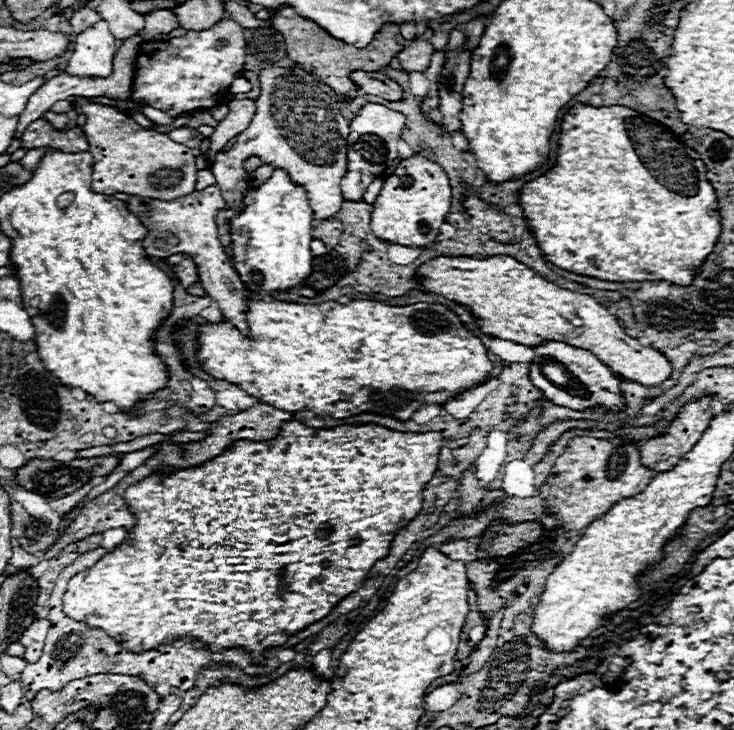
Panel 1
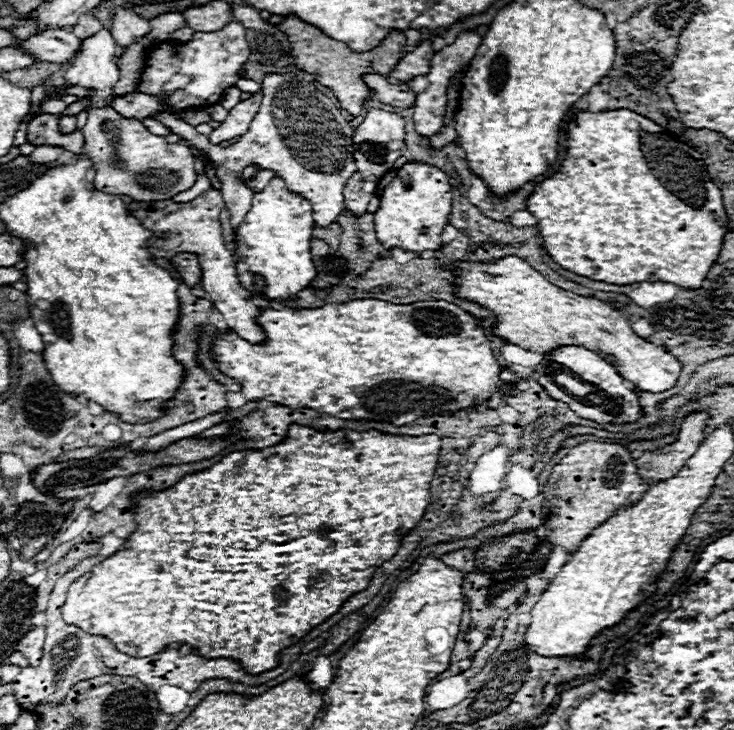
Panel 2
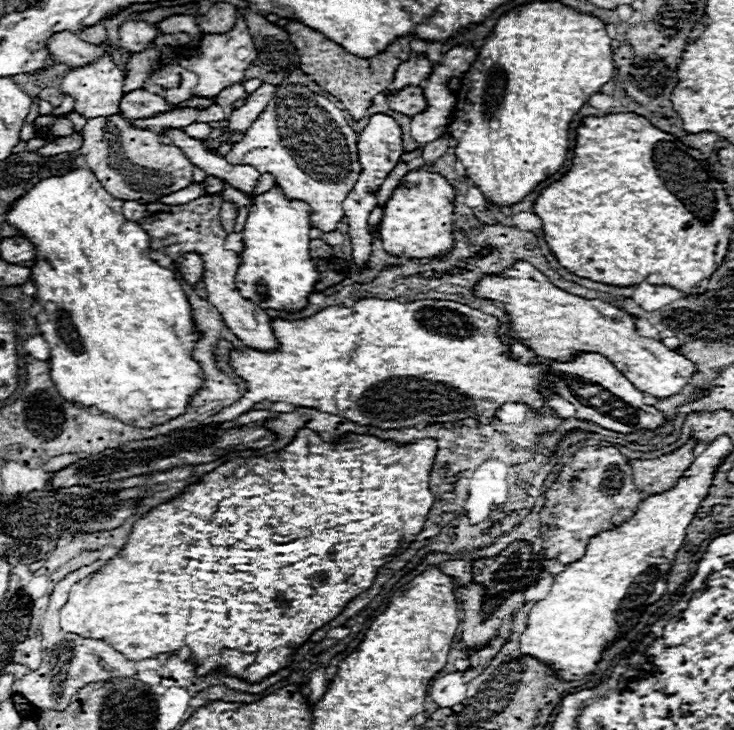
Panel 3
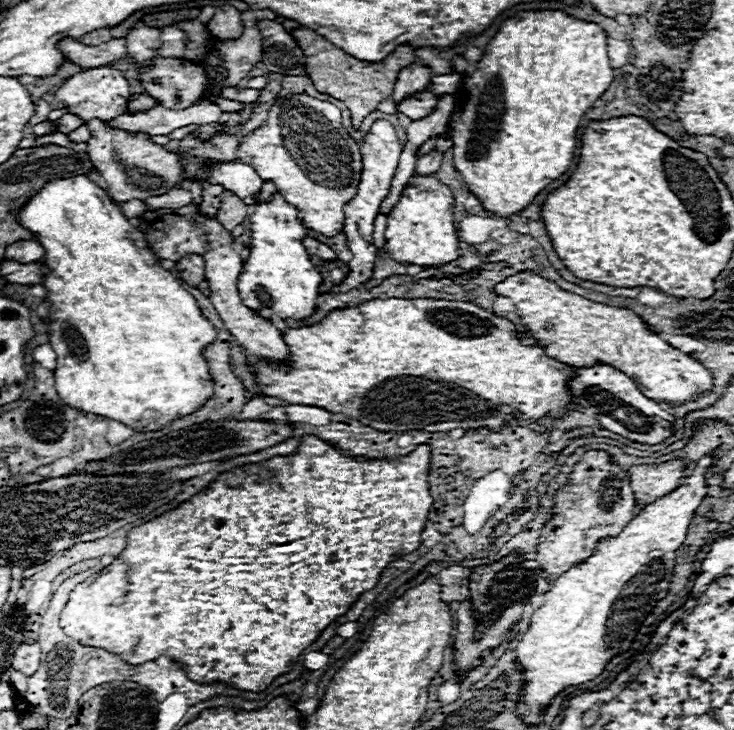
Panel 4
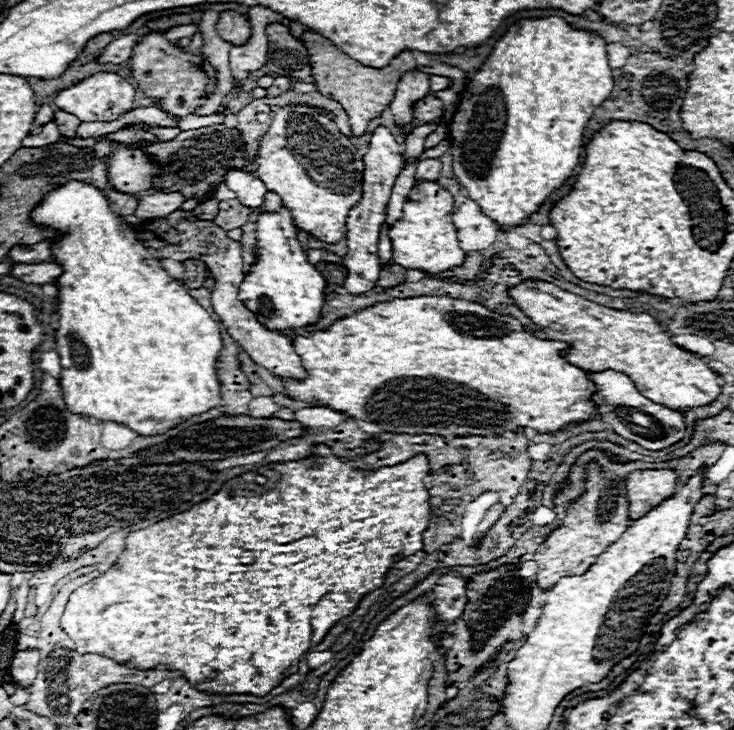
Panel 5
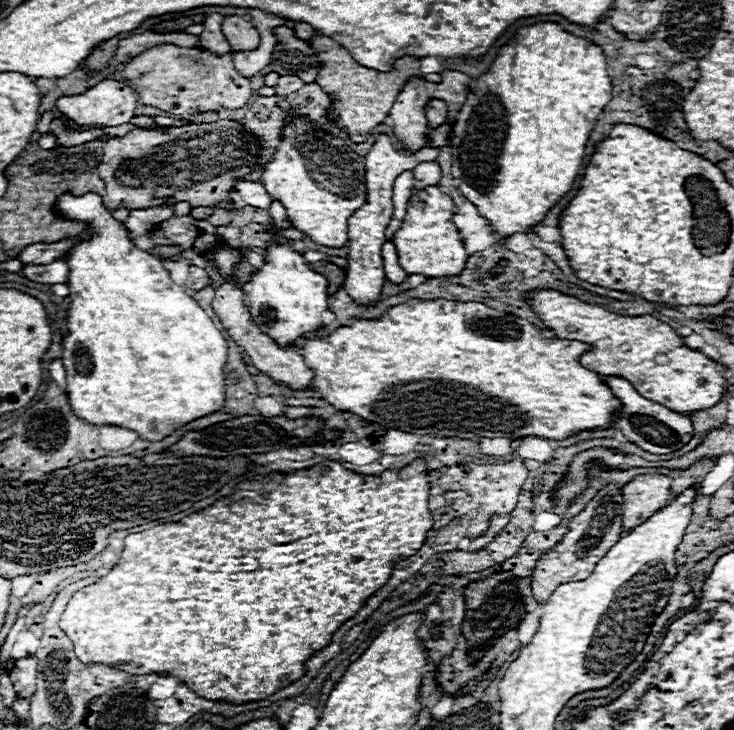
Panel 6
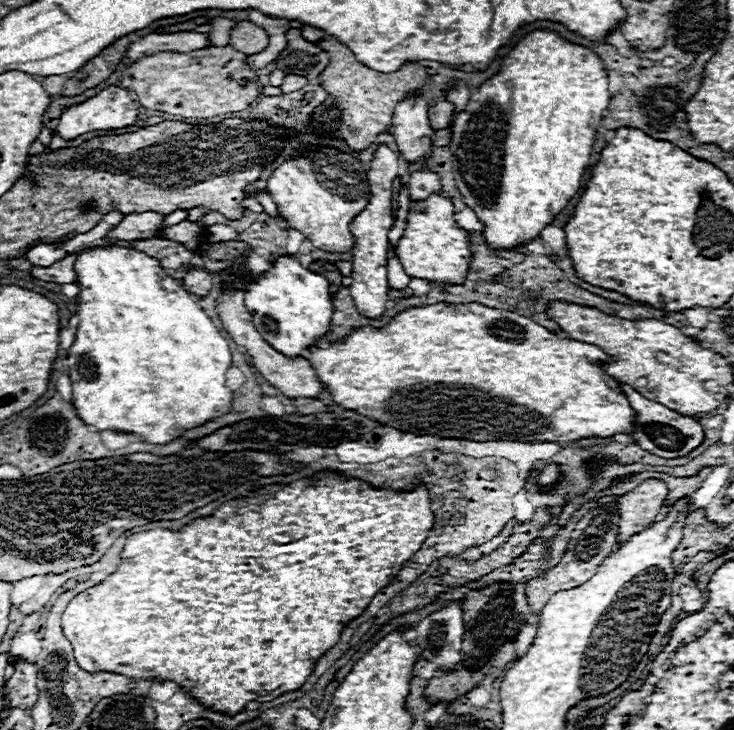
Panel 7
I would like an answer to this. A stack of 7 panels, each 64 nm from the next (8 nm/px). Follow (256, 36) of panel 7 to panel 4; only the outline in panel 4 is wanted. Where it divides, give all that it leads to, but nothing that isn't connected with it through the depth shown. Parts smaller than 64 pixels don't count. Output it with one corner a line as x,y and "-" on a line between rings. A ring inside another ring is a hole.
218,6
206,28
216,38
238,38
242,32
240,12
232,6

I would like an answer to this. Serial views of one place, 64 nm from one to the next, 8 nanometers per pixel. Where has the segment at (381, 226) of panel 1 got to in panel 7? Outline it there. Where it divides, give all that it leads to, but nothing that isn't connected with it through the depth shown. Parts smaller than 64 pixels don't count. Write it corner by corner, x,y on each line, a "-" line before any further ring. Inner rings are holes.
432,194
410,204
406,230
396,244
396,256
410,278
424,278
438,284
462,284
470,266
470,246
466,232
454,222
454,204
442,194

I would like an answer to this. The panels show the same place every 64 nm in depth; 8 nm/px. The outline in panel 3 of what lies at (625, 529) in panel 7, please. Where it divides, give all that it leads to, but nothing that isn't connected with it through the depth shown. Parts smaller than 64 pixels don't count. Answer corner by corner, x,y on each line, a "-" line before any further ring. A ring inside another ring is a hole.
690,438
684,446
676,448
670,454
652,458
652,460
632,460
632,472
636,484
642,488
642,492
654,494
654,492
664,492
668,490
692,464
694,458
694,446
696,438

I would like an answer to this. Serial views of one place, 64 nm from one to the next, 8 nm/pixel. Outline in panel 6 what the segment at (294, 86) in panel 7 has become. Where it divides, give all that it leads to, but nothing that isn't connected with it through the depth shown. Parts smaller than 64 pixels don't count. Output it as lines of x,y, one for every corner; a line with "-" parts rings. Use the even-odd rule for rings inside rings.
284,76
284,78
280,78
280,82
274,86
274,90
276,90
276,94
290,94
290,92
294,92
296,88
300,88
304,82
300,80
300,78
296,78
296,76

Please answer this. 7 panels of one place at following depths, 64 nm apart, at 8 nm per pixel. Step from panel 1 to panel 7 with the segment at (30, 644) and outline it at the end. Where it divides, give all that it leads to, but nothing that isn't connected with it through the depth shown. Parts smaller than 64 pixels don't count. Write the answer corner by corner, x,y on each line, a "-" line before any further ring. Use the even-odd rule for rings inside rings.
16,662
12,678
6,682
6,692
10,698
12,706
24,706
32,708
38,698
38,688
36,688
36,664
34,662

